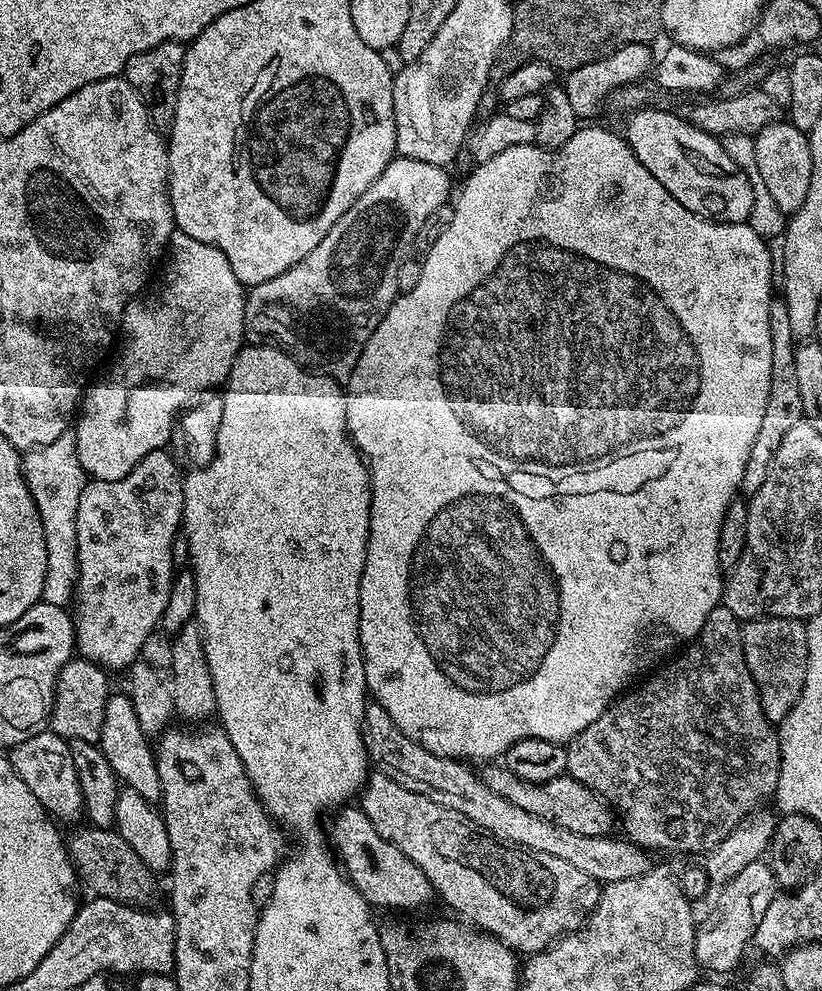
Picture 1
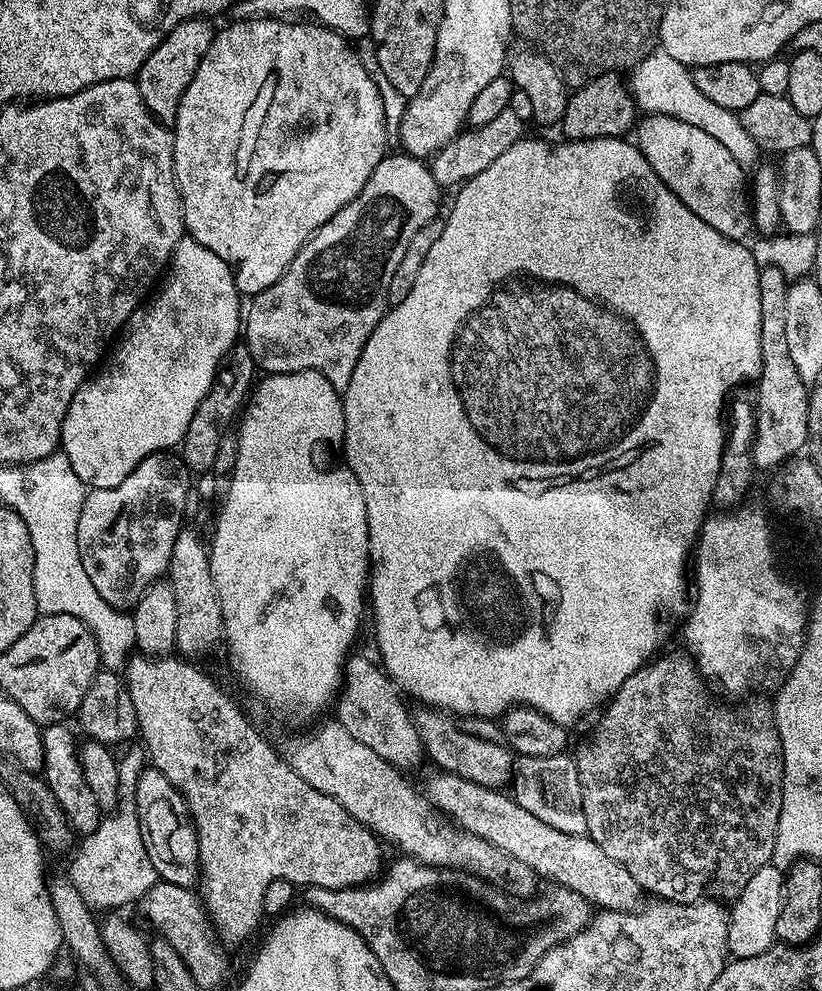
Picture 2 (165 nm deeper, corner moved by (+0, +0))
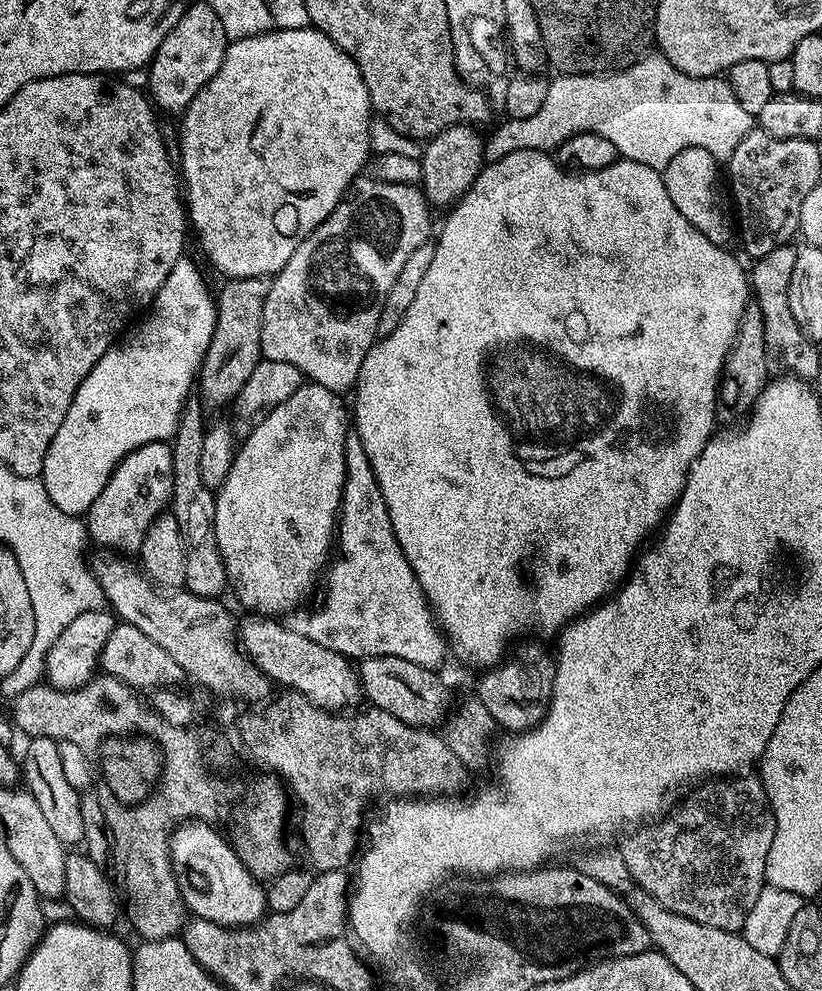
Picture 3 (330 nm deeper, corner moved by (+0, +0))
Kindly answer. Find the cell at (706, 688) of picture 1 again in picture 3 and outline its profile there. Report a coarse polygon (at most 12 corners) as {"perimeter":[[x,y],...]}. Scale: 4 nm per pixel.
{"perimeter":[[759,775],[701,783],[622,855],[639,891],[740,932],[776,819]]}

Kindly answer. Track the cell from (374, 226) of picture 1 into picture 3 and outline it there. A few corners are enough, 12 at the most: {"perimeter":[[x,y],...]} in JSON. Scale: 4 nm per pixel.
{"perimeter":[[358,184],[271,277],[261,357],[355,389],[433,209]]}

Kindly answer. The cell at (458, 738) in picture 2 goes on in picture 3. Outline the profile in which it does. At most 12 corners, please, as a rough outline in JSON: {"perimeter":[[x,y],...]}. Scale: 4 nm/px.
{"perimeter":[[406,658],[359,661],[363,699],[415,728],[453,707],[433,669]]}

